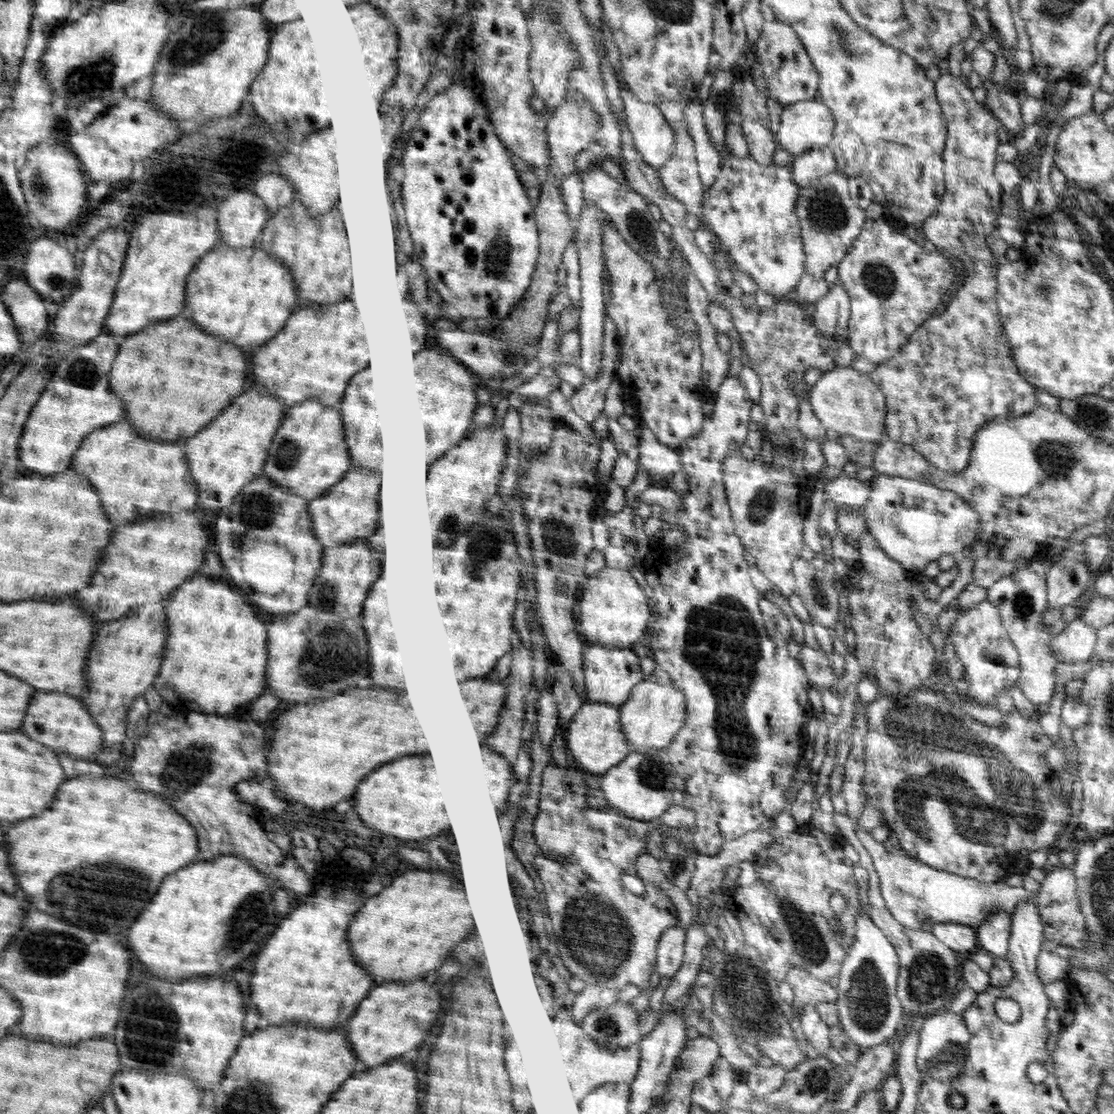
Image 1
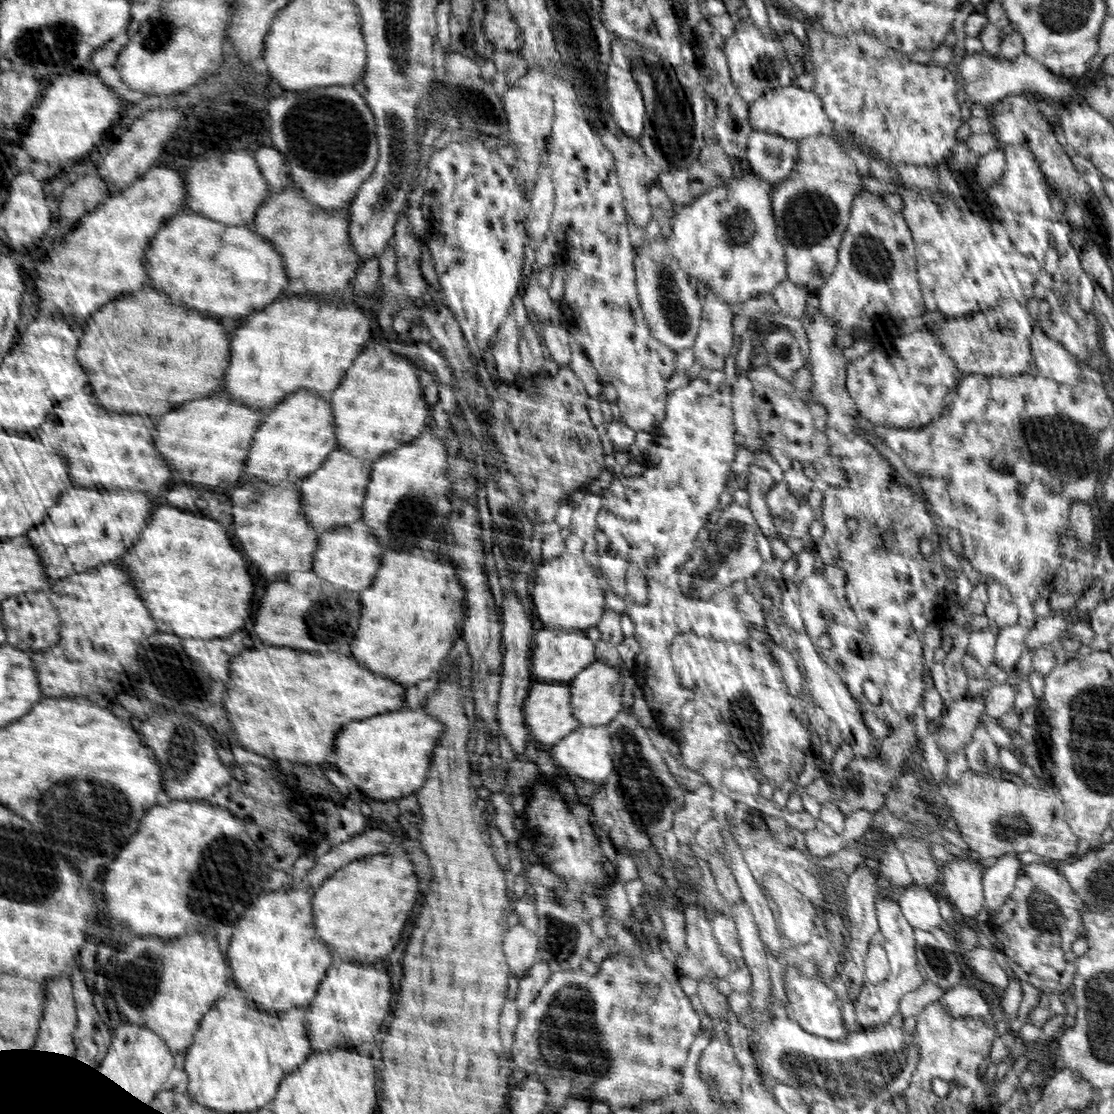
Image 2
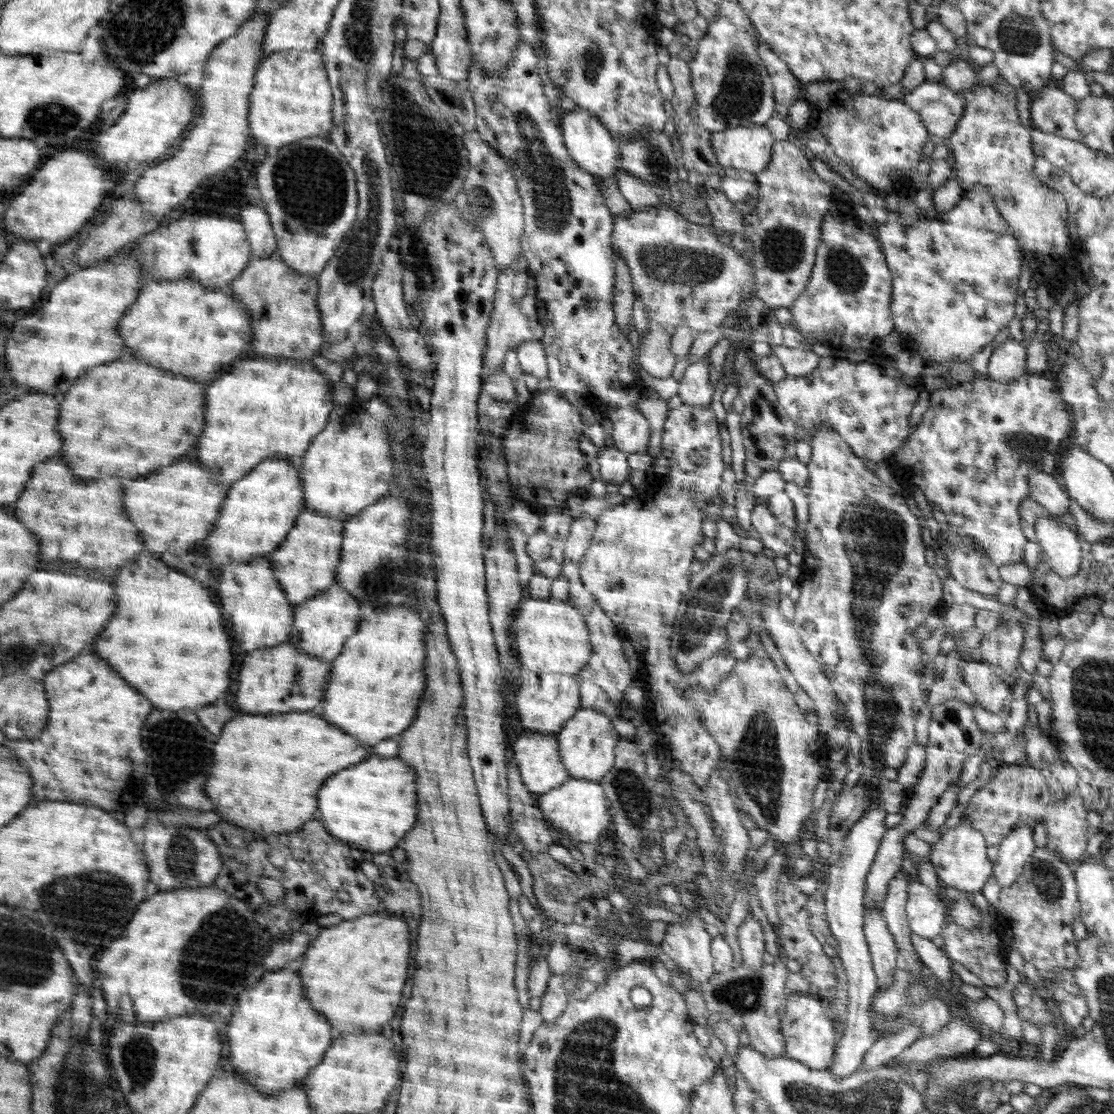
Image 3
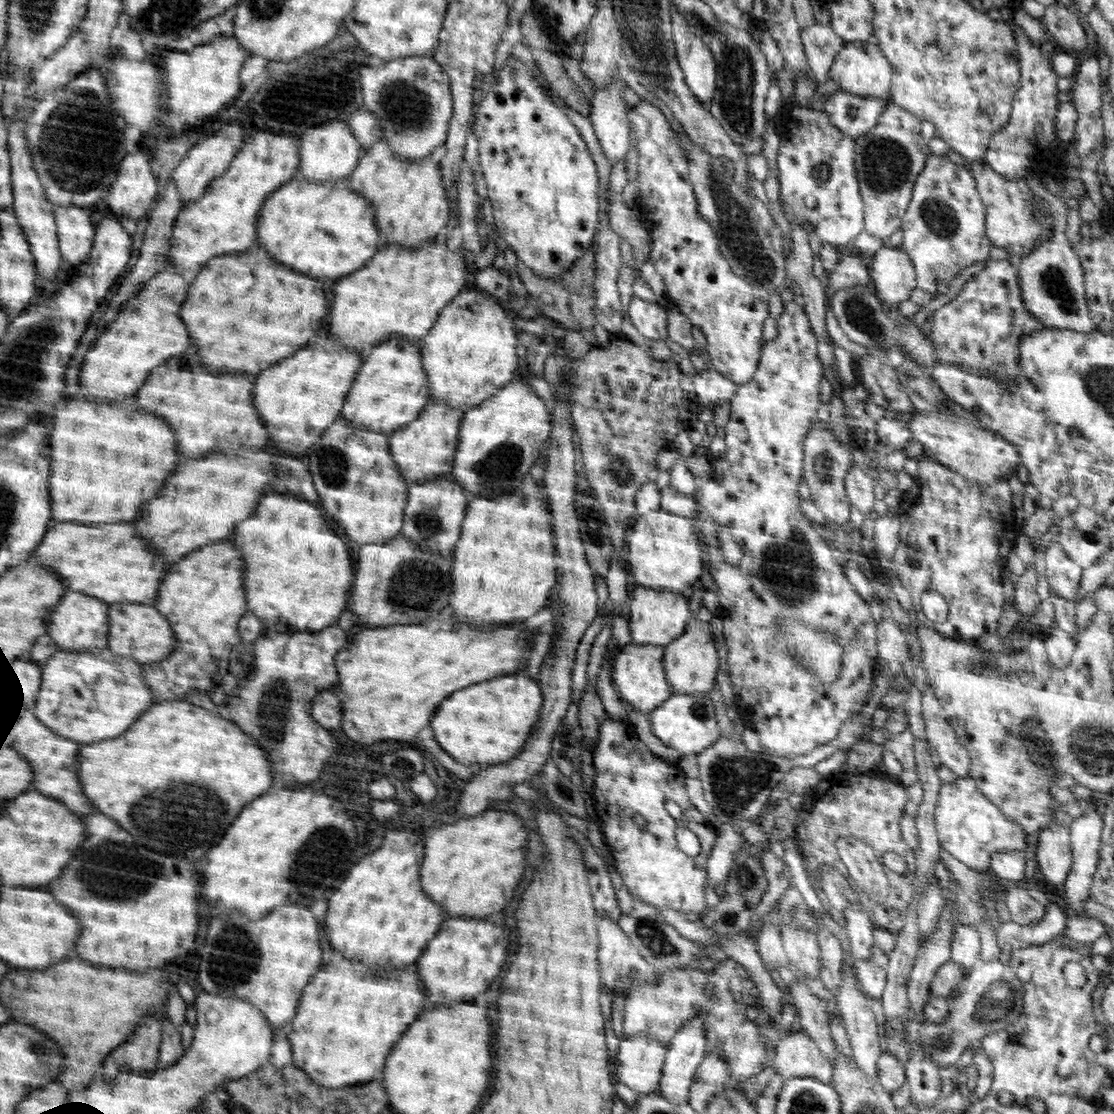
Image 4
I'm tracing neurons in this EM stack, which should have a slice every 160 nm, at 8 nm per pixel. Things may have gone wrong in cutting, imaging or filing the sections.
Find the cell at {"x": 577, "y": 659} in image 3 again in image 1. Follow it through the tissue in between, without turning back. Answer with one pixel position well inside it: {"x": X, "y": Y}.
{"x": 615, "y": 611}

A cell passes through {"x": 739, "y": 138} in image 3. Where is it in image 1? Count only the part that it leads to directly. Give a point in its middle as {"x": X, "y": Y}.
{"x": 805, "y": 126}

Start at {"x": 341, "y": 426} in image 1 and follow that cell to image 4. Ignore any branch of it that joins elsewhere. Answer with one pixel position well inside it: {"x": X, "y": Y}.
{"x": 391, "y": 389}

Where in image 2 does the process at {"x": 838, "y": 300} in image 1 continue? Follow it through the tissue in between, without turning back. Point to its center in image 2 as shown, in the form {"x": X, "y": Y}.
{"x": 892, "y": 595}

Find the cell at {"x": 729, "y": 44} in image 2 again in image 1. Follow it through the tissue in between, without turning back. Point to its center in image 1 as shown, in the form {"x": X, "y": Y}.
{"x": 760, "y": 142}

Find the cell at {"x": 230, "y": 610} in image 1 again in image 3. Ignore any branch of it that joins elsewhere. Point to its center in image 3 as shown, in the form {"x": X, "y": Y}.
{"x": 169, "y": 639}

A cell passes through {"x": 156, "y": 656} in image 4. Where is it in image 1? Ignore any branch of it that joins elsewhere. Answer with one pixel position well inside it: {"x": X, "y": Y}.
{"x": 61, "y": 722}

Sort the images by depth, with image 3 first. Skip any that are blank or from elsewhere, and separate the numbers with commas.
3, 2, 4, 1

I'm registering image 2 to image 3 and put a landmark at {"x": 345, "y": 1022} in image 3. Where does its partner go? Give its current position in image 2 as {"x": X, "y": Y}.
{"x": 328, "y": 970}

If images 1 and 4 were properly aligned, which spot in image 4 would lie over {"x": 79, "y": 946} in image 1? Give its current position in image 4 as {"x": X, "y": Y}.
{"x": 171, "y": 863}

